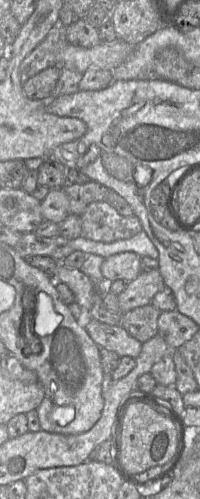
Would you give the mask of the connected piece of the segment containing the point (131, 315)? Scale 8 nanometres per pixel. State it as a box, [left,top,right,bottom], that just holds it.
[120,303,160,343]

